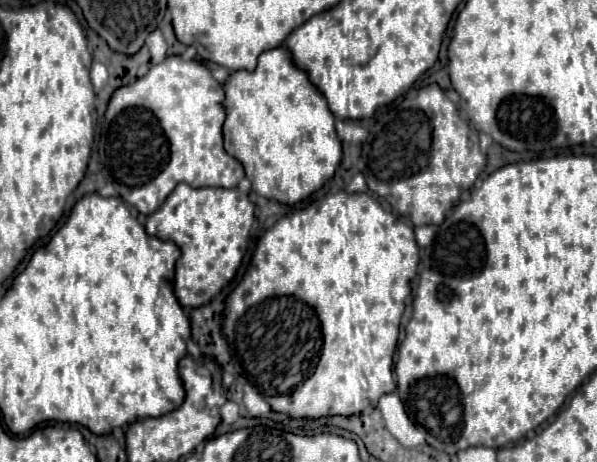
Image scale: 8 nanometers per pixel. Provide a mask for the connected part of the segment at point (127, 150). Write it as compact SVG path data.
M167 57L153 65L147 75L133 83L121 85L109 99L101 133L107 139L107 167L111 181L119 195L139 213L151 215L161 207L177 183L191 187L237 187L245 171L237 159L223 149L223 87L201 61L183 61L181 57Z

